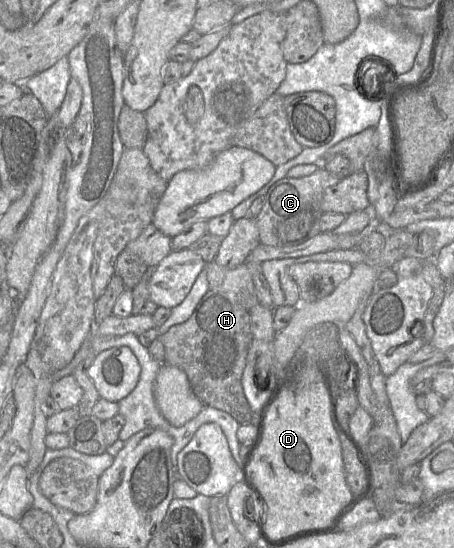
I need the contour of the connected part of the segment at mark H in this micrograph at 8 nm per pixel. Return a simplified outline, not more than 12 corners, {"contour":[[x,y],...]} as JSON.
{"contour":[[209,289],[158,337],[204,405],[253,422],[251,318]]}

